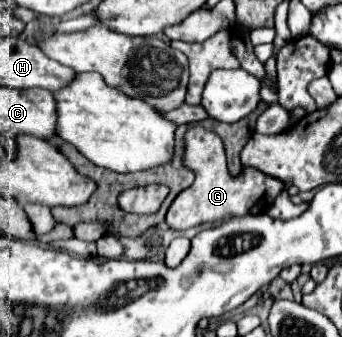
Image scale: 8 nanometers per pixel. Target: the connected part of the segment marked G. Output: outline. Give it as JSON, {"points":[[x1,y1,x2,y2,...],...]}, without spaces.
{"points":[[191,126,185,132,185,154,183,156,183,164,195,173,195,180,189,188,179,192,179,196,169,206,167,224,173,230,187,230,187,228,195,228,207,222,231,218,231,216,255,214,259,200,261,200,261,212,263,212,271,204,271,194,267,194,267,188,275,186,275,194,283,190,281,180,269,178,261,174,259,170,243,170,237,178,229,176,221,138,201,126]]}

